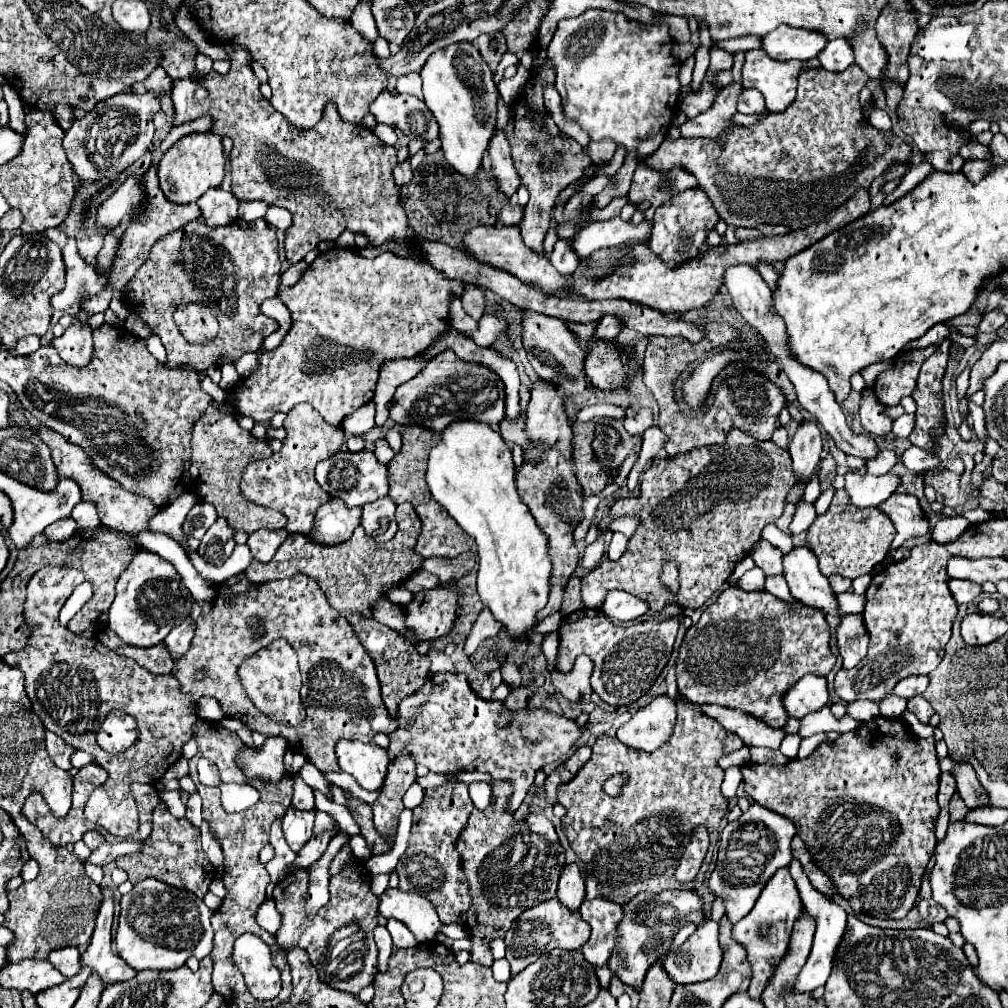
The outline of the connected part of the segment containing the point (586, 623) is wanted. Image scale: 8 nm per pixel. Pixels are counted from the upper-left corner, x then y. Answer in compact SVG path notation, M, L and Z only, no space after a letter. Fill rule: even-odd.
M581 608L571 612L563 618L559 636L563 638L563 646L559 644L557 654L557 670L569 672L573 668L573 662L579 654L587 654L593 660L593 676L591 676L591 688L595 694L599 694L601 700L613 706L633 704L637 698L641 698L657 680L661 670L665 668L671 648L677 636L679 618L667 618L661 622L645 620L633 626L615 626L611 620L601 612L593 608ZM611 682L611 692L609 692Z

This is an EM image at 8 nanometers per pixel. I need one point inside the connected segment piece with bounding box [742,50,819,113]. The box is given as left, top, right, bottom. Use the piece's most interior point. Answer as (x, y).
(777, 81)

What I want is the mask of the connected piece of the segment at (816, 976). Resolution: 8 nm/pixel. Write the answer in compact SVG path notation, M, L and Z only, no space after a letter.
M797 860L791 862L789 870L791 870L791 876L793 876L793 880L795 880L797 888L799 888L803 906L805 906L805 910L807 910L809 914L813 914L813 918L815 918L815 928L817 928L817 930L815 930L815 938L813 938L811 954L809 954L805 966L801 968L801 972L797 974L797 978L795 978L795 982L793 982L793 994L805 994L805 992L813 992L817 986L823 986L823 984L827 982L827 978L829 978L829 974L831 974L831 966L833 966L833 954L835 954L835 950L837 950L837 946L839 946L839 942L841 942L841 936L843 936L843 932L845 932L847 912L845 912L839 904L835 904L833 900L829 900L827 896L823 896L821 892L817 892L817 890L811 886L809 878L805 876L805 872L803 872L803 868L801 868L801 864L799 864Z

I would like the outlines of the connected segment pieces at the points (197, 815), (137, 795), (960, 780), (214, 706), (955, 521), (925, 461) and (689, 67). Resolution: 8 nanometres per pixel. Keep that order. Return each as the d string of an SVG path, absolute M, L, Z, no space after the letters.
M195 792L195 794L189 794L187 800L185 800L185 806L187 806L185 818L187 818L191 824L199 826L201 820L203 820L203 816L201 816L201 798L199 798L199 794L197 794L197 792Z
M132 783L130 789L139 812L139 832L135 834L135 840L143 842L151 834L151 814L153 808L159 804L159 798L157 790L151 784Z
M943 758L939 762L939 766L941 766L941 770L953 774L953 778L957 780L957 792L965 800L967 808L977 808L977 806L987 806L989 804L987 792L979 784L979 780L975 776L975 770L969 764L953 764L951 758Z
M203 697L197 702L197 715L210 722L218 722L226 717L217 700L209 697Z
M953 516L953 518L941 518L941 520L933 526L931 538L933 538L937 544L953 542L953 540L957 540L957 538L969 528L969 524L971 524L969 520L959 518L959 516Z
M909 446L901 456L901 464L907 466L911 472L923 472L923 470L931 470L935 466L941 464L941 460L937 456L931 456L927 452L923 452L917 446Z
M689 56L685 62L681 62L681 72L679 72L679 82L681 86L687 86L691 82L691 74L693 74L693 56Z

